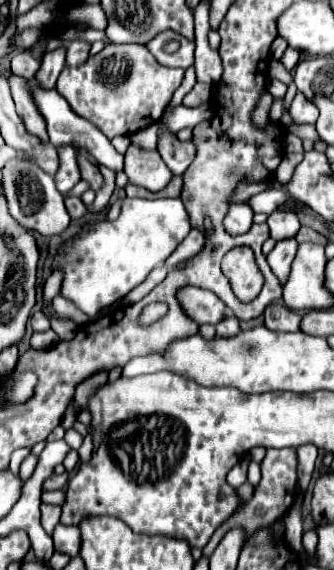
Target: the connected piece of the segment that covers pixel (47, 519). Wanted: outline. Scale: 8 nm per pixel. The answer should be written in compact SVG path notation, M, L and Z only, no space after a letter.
M42 505L42 527L52 535L56 523L60 521L60 505Z

